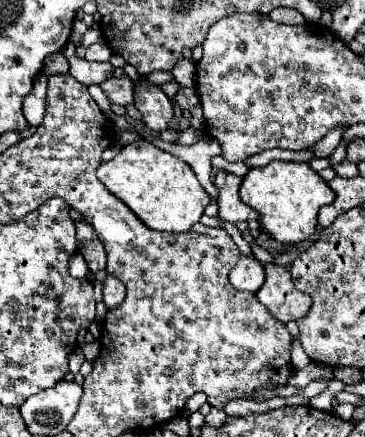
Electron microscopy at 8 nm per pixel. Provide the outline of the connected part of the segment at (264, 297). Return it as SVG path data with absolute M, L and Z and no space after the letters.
M266 264L264 270L266 270L266 282L262 284L256 296L268 308L268 312L284 324L288 324L290 320L304 318L312 306L310 296L296 290L290 272L286 268L276 264Z

